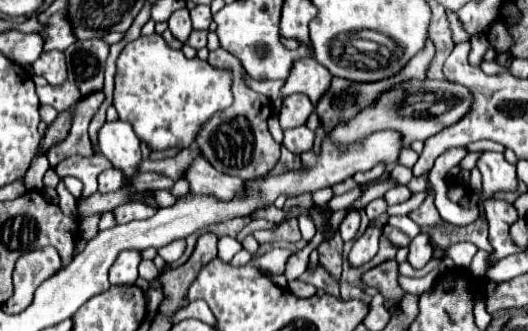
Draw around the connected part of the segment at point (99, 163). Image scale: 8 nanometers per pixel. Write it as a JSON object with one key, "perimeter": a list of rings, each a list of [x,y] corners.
{"perimeter":[[[93,154],[89,158],[71,156],[71,158],[63,160],[55,170],[61,178],[65,178],[65,176],[79,178],[85,184],[83,196],[91,196],[93,192],[97,192],[97,176],[107,168],[111,168],[111,162],[103,154]]]}

